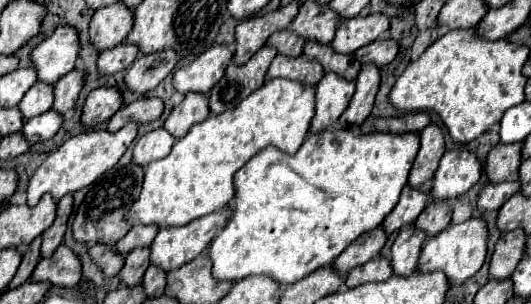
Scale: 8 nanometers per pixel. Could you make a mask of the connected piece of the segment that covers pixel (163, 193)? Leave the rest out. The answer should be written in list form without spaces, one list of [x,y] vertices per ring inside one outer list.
[[[272,79],[272,81],[264,83],[258,91],[248,95],[232,111],[212,115],[206,121],[194,125],[186,137],[182,137],[174,143],[168,157],[146,165],[140,197],[134,201],[134,205],[126,213],[126,221],[130,225],[136,225],[136,223],[138,225],[158,225],[162,229],[162,227],[186,225],[192,219],[198,219],[198,217],[204,217],[204,215],[216,211],[220,205],[226,205],[234,195],[232,175],[240,167],[244,167],[254,155],[258,155],[266,147],[276,147],[282,153],[294,155],[306,139],[312,115],[314,115],[314,87],[302,85],[298,81],[288,81],[288,79]]]

